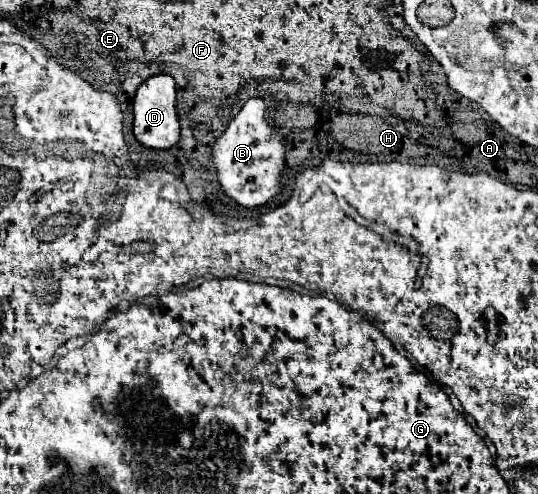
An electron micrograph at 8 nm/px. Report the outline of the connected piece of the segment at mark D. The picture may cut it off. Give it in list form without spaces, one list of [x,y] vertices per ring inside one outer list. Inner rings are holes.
[[[154,75],[144,81],[134,97],[134,137],[140,145],[150,149],[170,149],[178,143],[180,123],[176,117],[176,87],[170,75]]]

